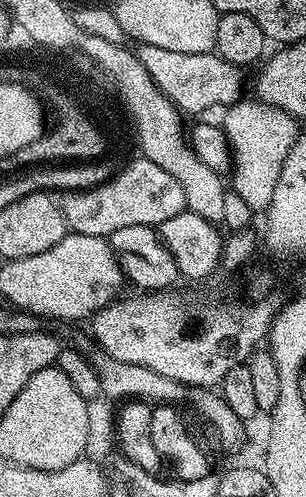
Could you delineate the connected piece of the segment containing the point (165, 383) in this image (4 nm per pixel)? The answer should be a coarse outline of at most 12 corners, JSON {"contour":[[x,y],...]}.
{"contour":[[90,354],[101,394],[116,403],[191,405],[227,445],[245,423],[218,392],[188,388],[137,363]]}

